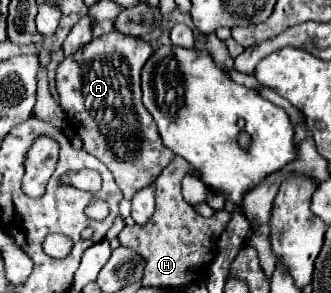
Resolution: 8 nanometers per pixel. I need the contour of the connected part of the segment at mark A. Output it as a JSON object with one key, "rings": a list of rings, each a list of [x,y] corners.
{"rings":[[[118,30],[98,36],[86,46],[82,46],[76,54],[70,54],[64,58],[64,62],[56,70],[56,88],[60,96],[60,106],[70,118],[72,126],[76,128],[78,136],[84,142],[84,150],[96,156],[112,174],[116,184],[120,186],[126,200],[130,200],[140,188],[154,184],[154,180],[160,176],[160,172],[174,160],[172,150],[168,150],[160,142],[158,128],[148,114],[148,110],[142,104],[142,88],[140,88],[140,72],[146,64],[146,60],[152,56],[154,48],[150,42],[122,34]]]}

